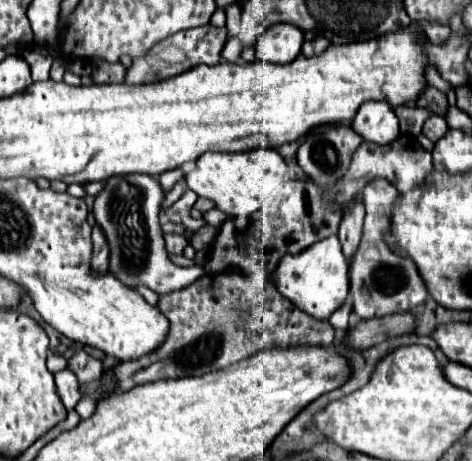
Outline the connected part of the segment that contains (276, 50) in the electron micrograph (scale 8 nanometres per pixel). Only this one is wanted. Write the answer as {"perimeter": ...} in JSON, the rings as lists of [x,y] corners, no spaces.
{"perimeter":[[[290,24],[270,26],[256,42],[256,58],[270,64],[290,64],[302,50],[304,32]]]}

